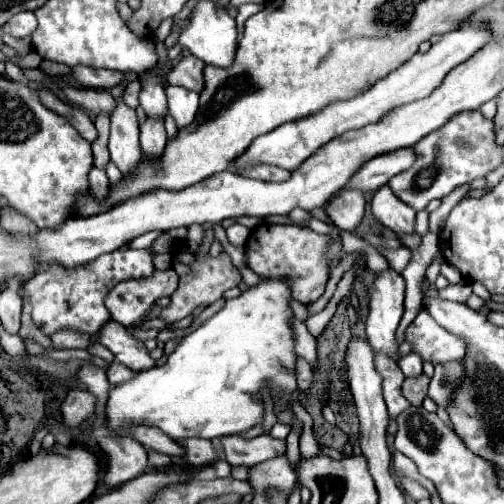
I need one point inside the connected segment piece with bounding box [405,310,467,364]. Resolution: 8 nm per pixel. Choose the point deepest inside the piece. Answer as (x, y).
(433, 342)

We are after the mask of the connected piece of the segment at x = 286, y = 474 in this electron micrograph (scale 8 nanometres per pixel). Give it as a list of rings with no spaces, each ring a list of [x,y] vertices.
[[[279,456],[277,460],[267,460],[265,464],[257,464],[249,472],[249,482],[257,488],[255,500],[261,498],[265,488],[281,488],[285,494],[289,494],[295,486],[295,480],[295,470],[285,456]]]

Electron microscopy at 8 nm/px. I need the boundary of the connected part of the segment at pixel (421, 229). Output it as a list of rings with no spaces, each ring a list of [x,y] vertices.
[[[422,210],[417,212],[415,221],[415,232],[424,236],[429,231],[429,212]]]

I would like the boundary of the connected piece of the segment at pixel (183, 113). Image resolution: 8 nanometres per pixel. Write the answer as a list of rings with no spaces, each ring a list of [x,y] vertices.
[[[167,86],[165,92],[169,100],[169,114],[177,122],[177,128],[187,128],[195,120],[199,108],[199,94],[183,86]]]

